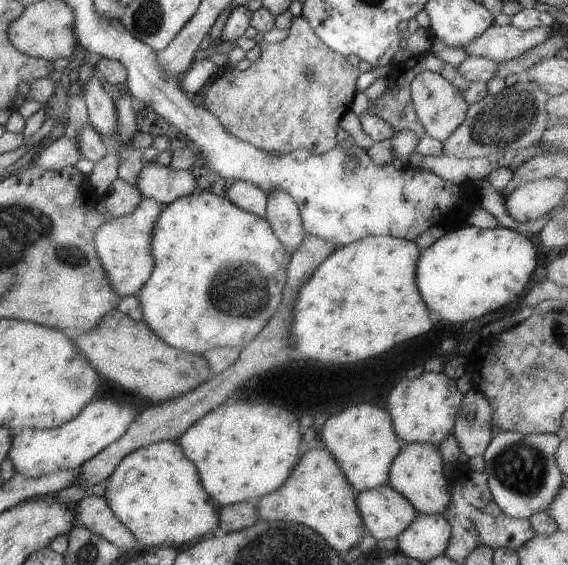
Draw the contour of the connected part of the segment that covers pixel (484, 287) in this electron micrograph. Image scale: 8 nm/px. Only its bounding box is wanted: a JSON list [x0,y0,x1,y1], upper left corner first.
[416,223,537,324]

